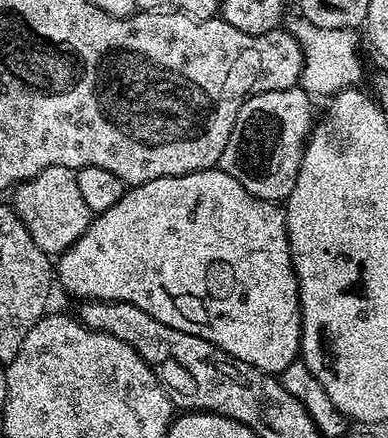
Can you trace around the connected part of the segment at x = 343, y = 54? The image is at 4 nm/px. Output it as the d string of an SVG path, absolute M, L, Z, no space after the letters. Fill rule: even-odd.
M296 16L292 23L287 23L289 34L298 40L304 57L304 67L300 73L298 83L300 89L308 95L321 100L357 85L356 82L364 74L364 66L360 63L360 42L356 30L343 30L342 28L318 28L310 24L303 16Z

